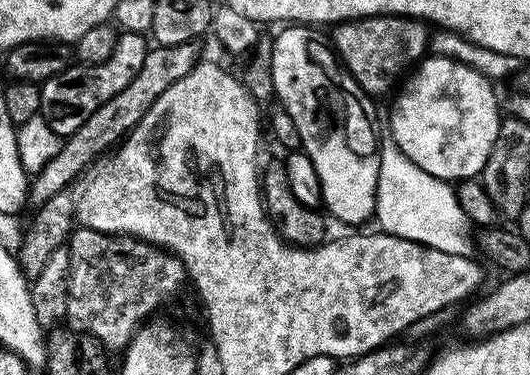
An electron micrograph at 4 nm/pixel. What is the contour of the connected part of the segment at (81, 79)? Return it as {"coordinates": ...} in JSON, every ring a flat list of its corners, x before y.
{"coordinates":[[121,32,106,63,97,65,76,63,63,73,43,82,40,85,40,117,50,131,61,139,67,139,79,131,82,123,86,123,86,119,90,119,90,115,94,115,94,111,98,111,102,103,114,99,114,95,118,95,118,91,122,91,122,87,126,87,126,83,130,83,130,79,138,75,142,63,146,63,149,48,150,41,145,34]]}

